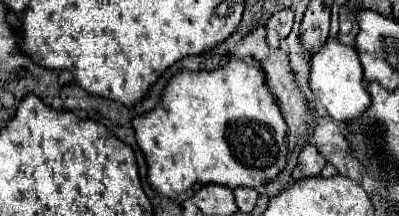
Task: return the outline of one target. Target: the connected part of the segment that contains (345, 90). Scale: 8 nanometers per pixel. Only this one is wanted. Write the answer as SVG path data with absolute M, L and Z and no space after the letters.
M328 38L326 46L310 58L310 88L316 94L316 98L322 102L322 106L328 110L328 114L346 124L354 118L358 118L370 104L370 96L364 88L364 76L362 76L362 66L358 60L358 52L354 46L346 46L344 42L338 42L338 38Z

